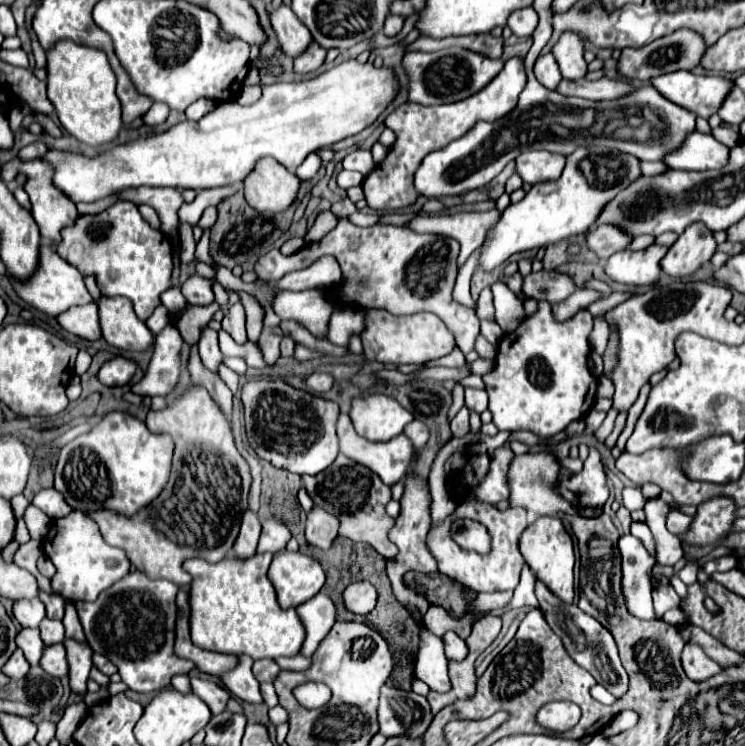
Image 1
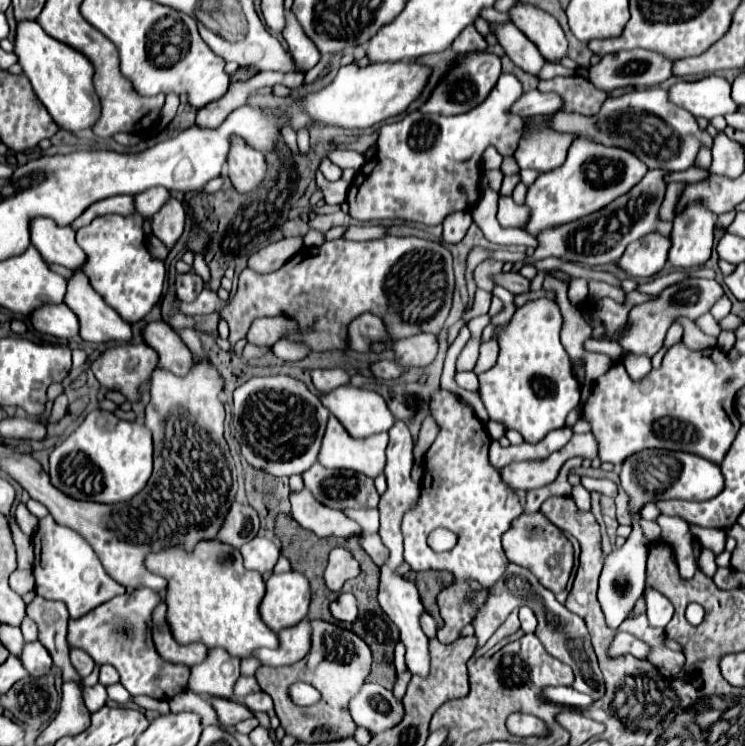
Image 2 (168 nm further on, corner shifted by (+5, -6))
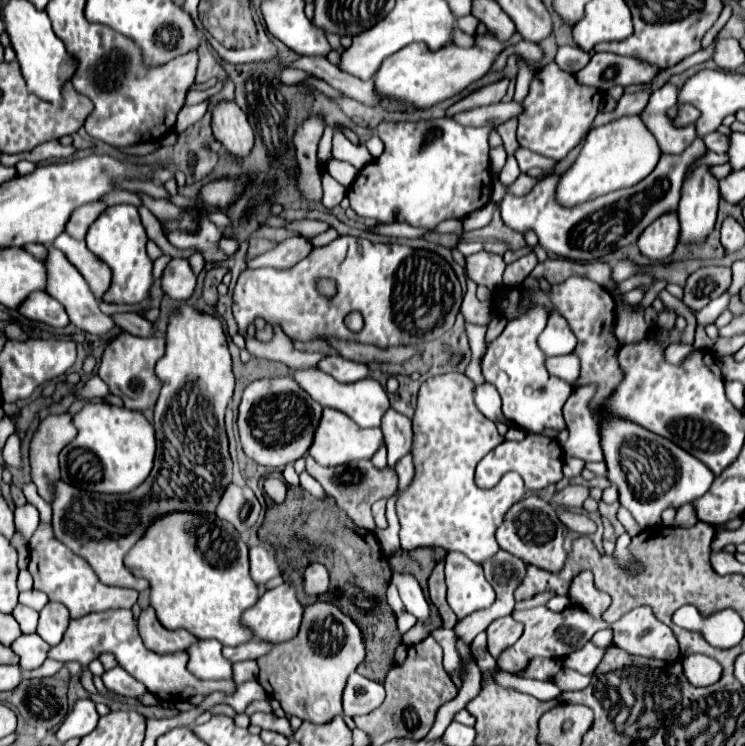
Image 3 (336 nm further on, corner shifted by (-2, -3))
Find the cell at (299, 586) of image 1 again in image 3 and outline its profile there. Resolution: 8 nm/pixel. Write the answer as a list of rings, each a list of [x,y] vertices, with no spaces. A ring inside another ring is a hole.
[[[284,582],[262,594],[260,600],[244,612],[242,620],[258,640],[280,644],[296,636],[302,616],[304,606],[296,598],[296,586]]]

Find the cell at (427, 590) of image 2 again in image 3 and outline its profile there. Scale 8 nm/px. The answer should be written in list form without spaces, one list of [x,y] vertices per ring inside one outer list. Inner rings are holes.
[[[398,550],[394,556],[392,556],[392,566],[396,570],[402,570],[402,572],[410,572],[410,576],[414,576],[420,586],[426,590],[428,586],[428,578],[436,566],[436,562],[444,558],[444,552],[436,552],[436,554],[426,554],[426,550],[414,550],[414,552],[404,552],[404,550]],[[402,556],[408,558],[408,560],[400,560]]]

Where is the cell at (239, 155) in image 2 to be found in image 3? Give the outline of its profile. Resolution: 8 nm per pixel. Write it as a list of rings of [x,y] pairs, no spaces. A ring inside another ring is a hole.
[[[220,102],[214,108],[212,132],[226,152],[238,158],[250,156],[254,148],[254,130],[246,114],[234,102]]]

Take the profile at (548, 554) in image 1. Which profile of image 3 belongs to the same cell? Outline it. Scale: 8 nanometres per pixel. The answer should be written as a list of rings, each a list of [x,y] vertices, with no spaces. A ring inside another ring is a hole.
[[[530,496],[508,510],[508,514],[504,516],[504,524],[496,532],[496,540],[502,550],[522,558],[528,564],[544,568],[548,572],[560,572],[568,558],[564,550],[564,532],[566,526],[558,520],[554,506],[540,496]]]

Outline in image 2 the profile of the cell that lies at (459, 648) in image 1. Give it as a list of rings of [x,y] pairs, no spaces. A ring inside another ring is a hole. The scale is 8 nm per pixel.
[[[423,611],[419,619],[421,619],[421,629],[425,631],[425,635],[427,635],[429,639],[435,639],[435,619],[433,619],[427,611]]]

